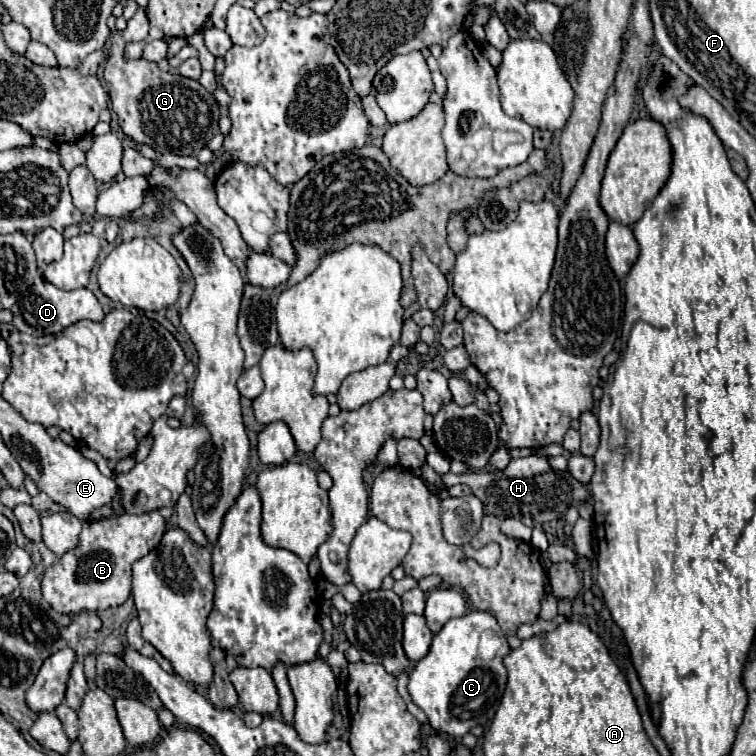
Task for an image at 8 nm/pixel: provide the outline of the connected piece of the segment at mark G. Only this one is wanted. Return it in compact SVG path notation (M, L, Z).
M138 8L134 18L128 20L126 30L114 34L110 56L104 64L104 82L108 86L112 110L118 114L120 128L130 140L144 142L160 154L170 152L176 156L194 156L218 130L218 104L214 96L198 84L198 80L162 72L154 62L128 60L124 56L126 44L132 40L144 40L146 36L148 18L142 8Z

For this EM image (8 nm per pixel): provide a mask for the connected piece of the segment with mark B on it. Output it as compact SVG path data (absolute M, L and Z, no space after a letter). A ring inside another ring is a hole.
M158 510L150 512L150 514L140 514L140 516L132 516L132 514L122 514L122 516L112 516L112 518L100 518L100 520L88 520L82 526L82 534L80 534L80 544L76 550L66 552L54 566L50 566L44 574L42 580L42 594L44 600L62 614L68 612L96 612L96 610L104 610L104 608L112 608L112 606L120 606L126 602L126 598L130 596L130 584L132 584L132 570L130 566L138 560L144 558L154 546L158 546L158 542L162 540L166 532L166 520L162 518L162 514Z

